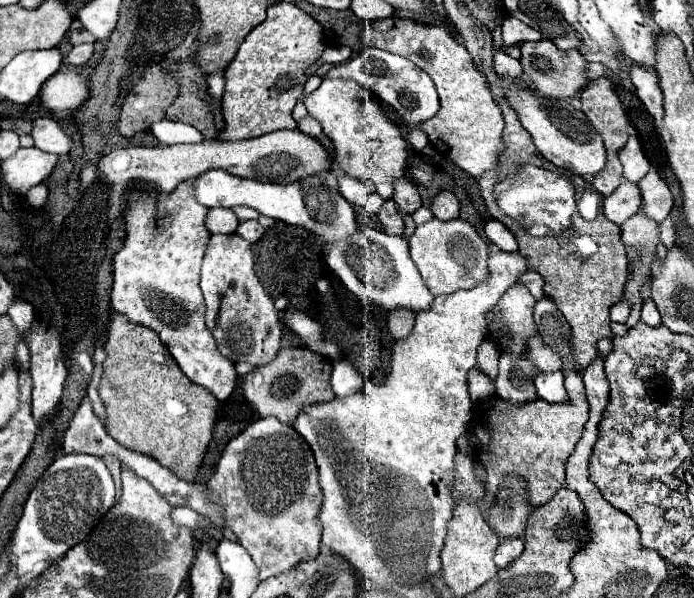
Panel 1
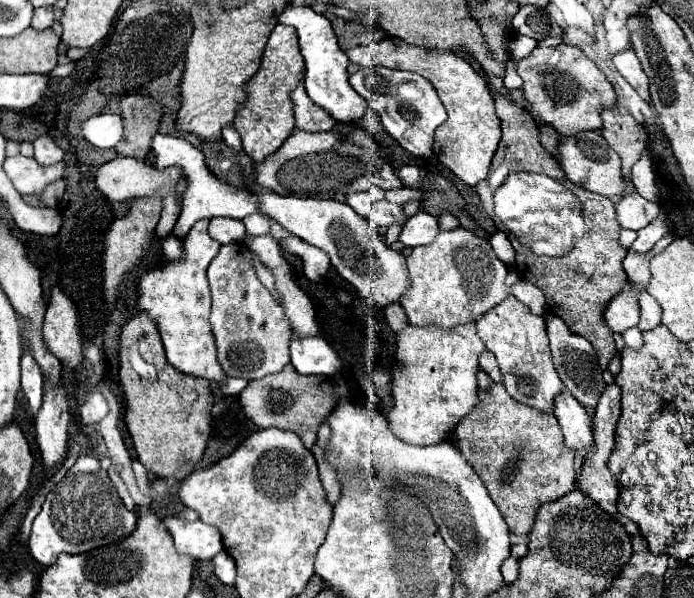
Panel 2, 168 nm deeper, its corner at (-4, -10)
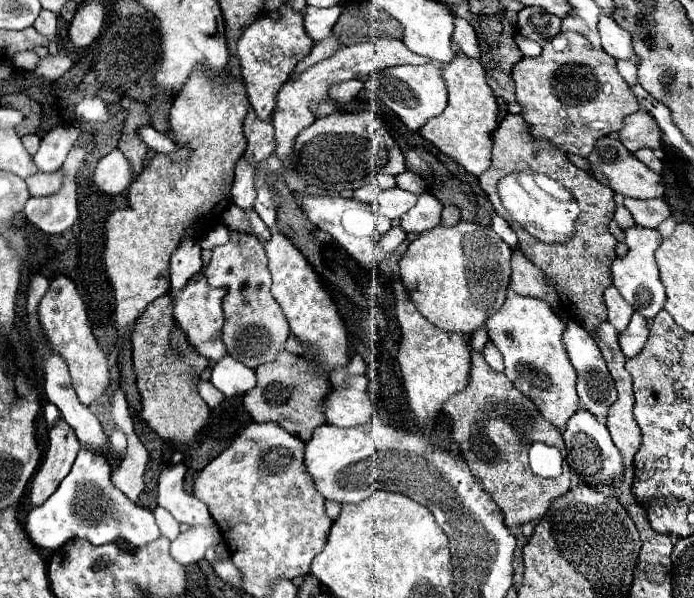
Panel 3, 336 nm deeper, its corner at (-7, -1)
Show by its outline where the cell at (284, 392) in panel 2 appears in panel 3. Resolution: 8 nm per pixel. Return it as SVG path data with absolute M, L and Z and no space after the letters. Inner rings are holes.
M280 352L276 360L256 368L258 384L244 396L244 408L256 422L278 422L284 430L296 438L308 442L312 432L324 424L324 414L320 410L324 396L330 392L328 378L320 376L314 362L302 356Z

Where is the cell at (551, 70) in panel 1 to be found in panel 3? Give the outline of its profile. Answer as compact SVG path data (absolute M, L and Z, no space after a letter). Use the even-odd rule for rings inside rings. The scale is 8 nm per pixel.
M560 32L556 38L548 40L538 58L524 58L512 68L512 78L516 86L516 102L522 108L522 118L530 126L530 136L534 140L548 140L560 152L578 154L582 158L590 156L598 138L620 132L624 128L624 116L634 114L640 108L628 82L618 74L616 60L602 48L592 46L592 42L578 32Z

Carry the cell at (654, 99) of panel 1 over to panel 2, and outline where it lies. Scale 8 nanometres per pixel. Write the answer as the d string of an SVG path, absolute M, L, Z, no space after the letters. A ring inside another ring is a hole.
M623 51L619 55L613 55L613 63L619 69L619 73L629 81L629 85L633 85L635 91L643 97L643 101L653 105L651 93L649 93L649 79L647 79L645 71L641 69L637 55L633 51Z

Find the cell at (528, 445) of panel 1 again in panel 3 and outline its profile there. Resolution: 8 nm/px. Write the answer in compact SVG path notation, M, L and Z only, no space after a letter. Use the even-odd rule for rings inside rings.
M470 348L470 350L472 350L472 370L470 370L468 386L462 392L450 396L442 404L442 412L452 422L452 438L454 438L454 442L458 442L462 458L466 460L466 464L470 466L472 474L478 478L482 488L492 496L492 500L502 510L506 526L520 526L524 522L536 522L542 518L542 514L552 506L552 502L558 496L562 496L570 490L572 472L568 466L564 466L564 472L562 472L564 458L557 449L564 448L562 434L550 422L544 422L544 418L540 418L532 400L528 400L524 394L520 394L512 386L512 382L508 382L508 378L504 374L494 372L484 362L484 358L478 350L474 350L474 348Z

